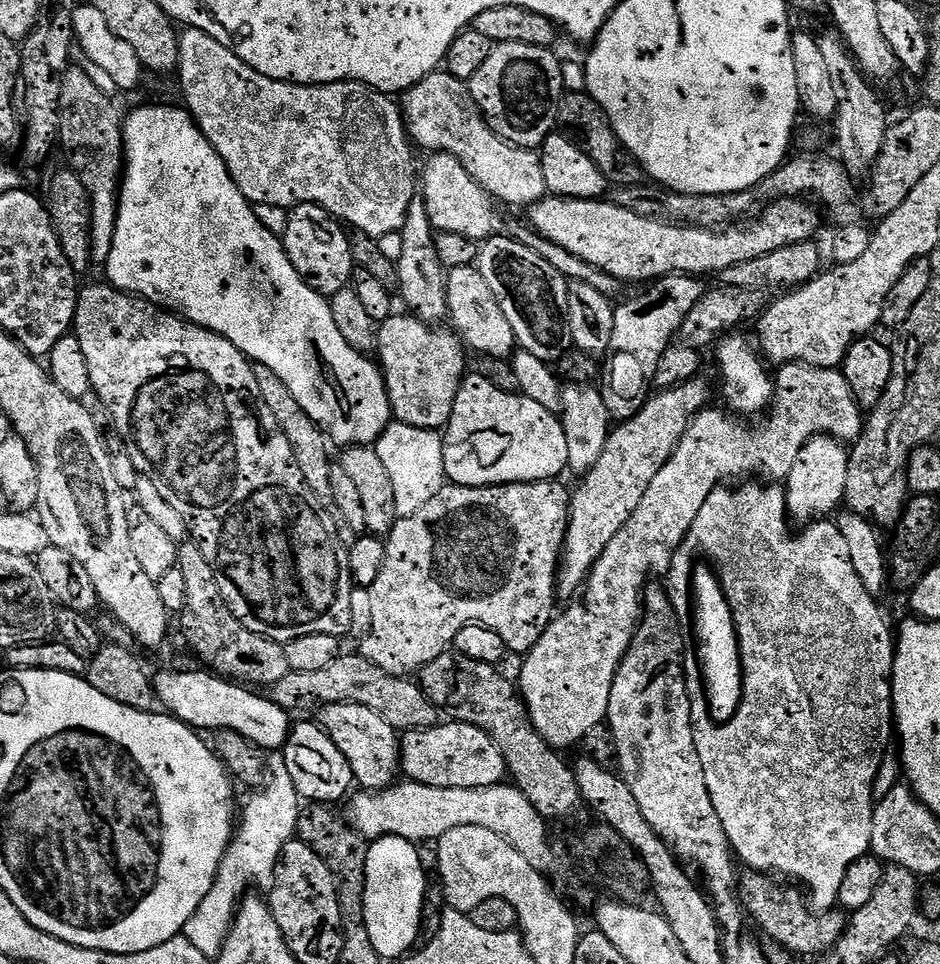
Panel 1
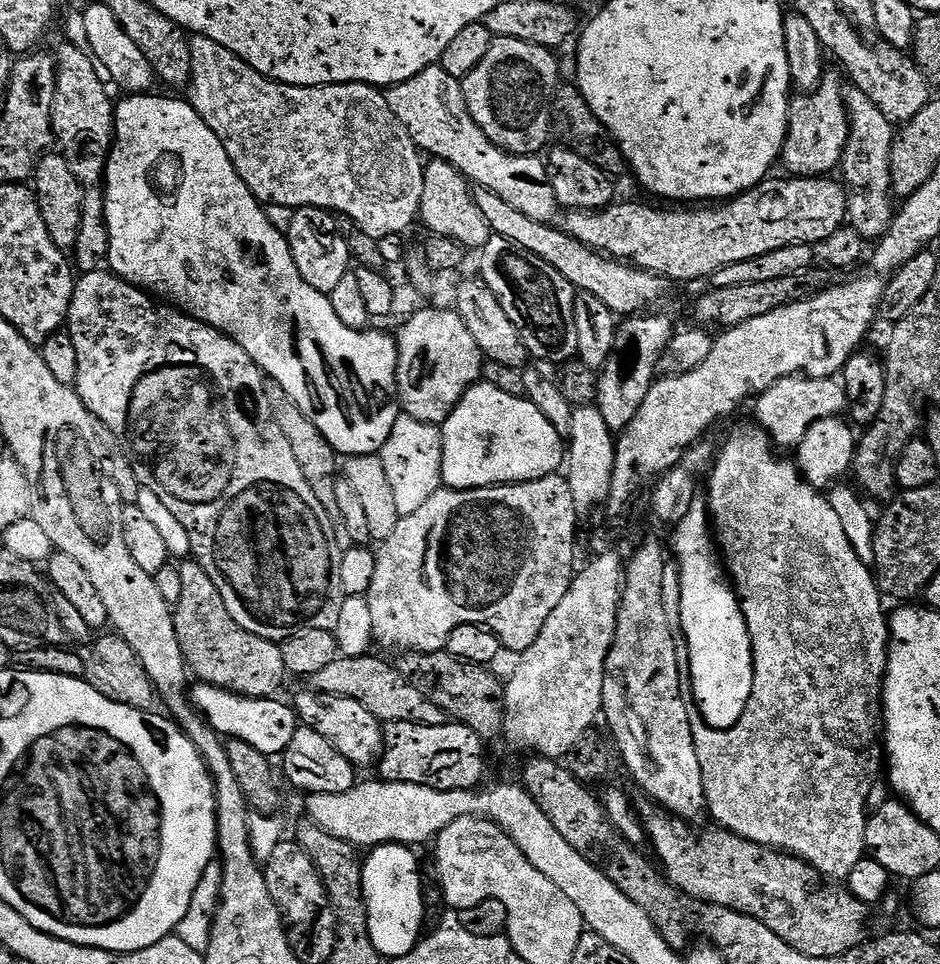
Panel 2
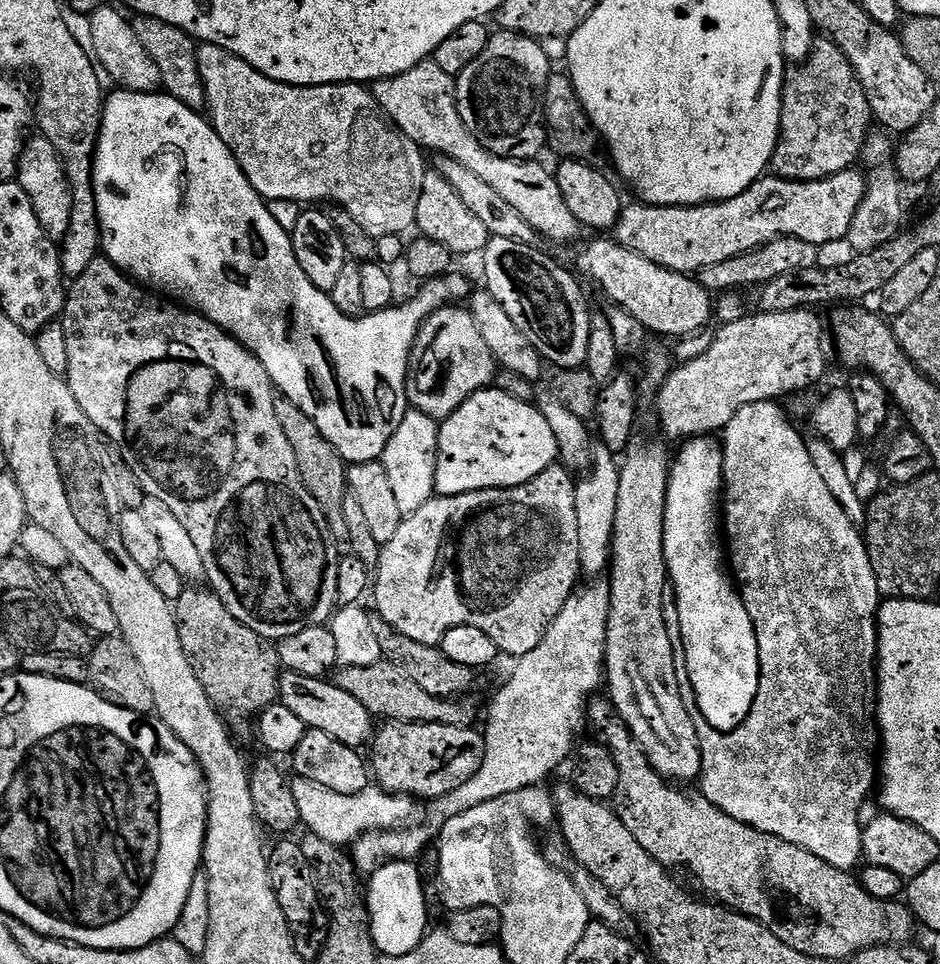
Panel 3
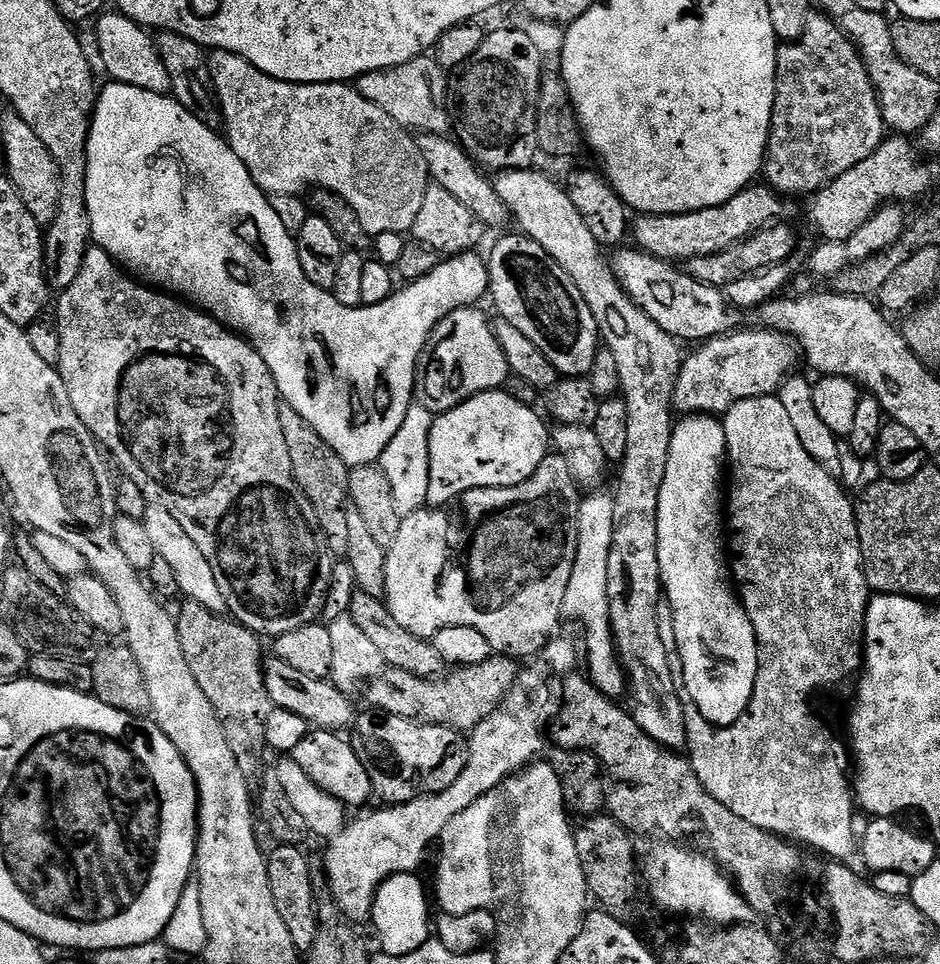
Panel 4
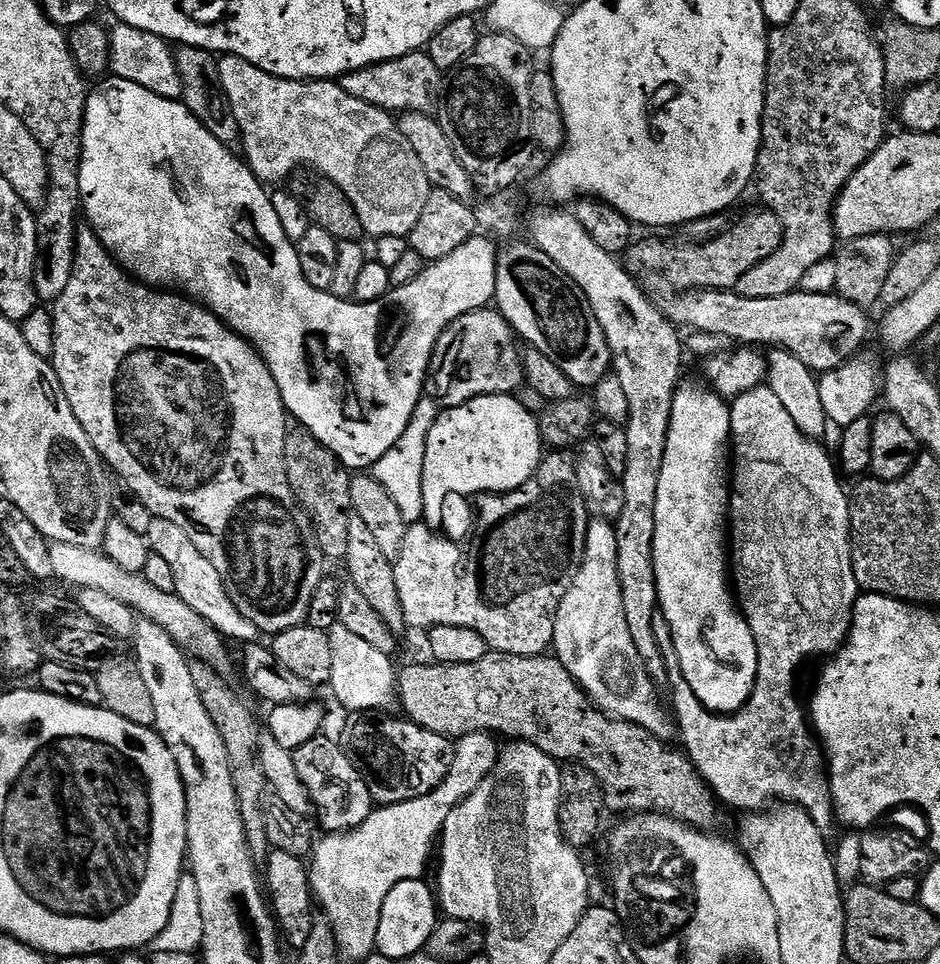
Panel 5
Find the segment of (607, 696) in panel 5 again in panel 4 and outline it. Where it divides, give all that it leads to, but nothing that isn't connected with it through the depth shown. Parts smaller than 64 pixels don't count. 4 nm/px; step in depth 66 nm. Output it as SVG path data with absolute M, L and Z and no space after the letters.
M596 490L591 494L585 495L580 502L580 509L578 510L578 554L574 558L574 574L570 574L570 586L566 586L566 602L564 603L564 616L567 619L577 620L578 623L584 627L584 644L582 640L582 648L588 651L588 669L586 675L591 680L598 690L602 690L602 694L611 696L613 698L620 698L623 692L626 692L626 673L624 665L620 663L620 658L616 654L616 639L612 636L612 623L610 622L610 602L608 601L608 571L610 570L610 546L614 538L614 506L616 505L615 499L611 495L608 496L604 490Z

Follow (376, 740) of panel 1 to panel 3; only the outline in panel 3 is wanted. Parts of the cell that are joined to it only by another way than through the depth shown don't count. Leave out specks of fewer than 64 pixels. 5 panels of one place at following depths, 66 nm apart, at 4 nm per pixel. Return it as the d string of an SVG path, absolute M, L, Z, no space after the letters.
M287 670L280 674L279 703L291 710L297 718L302 718L305 729L330 734L338 742L357 750L363 749L371 741L374 735L374 718L358 702L358 698L346 694L331 679L328 678L306 678L302 674L294 674Z

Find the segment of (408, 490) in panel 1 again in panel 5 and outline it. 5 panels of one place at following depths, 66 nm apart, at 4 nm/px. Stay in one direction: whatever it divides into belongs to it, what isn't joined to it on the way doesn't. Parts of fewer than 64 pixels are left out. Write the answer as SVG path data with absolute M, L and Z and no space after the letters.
M422 398L412 415L410 426L406 426L406 431L386 454L370 470L370 475L378 478L382 486L386 486L390 498L394 498L394 503L398 505L398 510L402 513L402 518L407 524L414 525L421 523L424 518L424 503L422 502L422 466L426 466L426 438L430 438L430 426L440 416L442 409L435 400Z

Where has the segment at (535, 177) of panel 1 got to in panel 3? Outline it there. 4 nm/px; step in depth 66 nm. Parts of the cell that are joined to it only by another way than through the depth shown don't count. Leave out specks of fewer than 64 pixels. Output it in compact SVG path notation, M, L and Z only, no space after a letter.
M432 58L423 60L414 66L414 70L406 70L406 74L375 81L370 91L406 138L413 140L421 150L462 162L462 166L478 174L478 178L484 179L501 198L506 198L506 202L510 202L510 206L514 206L514 210L518 210L518 214L522 214L522 218L526 218L526 222L530 222L532 229L543 239L545 236L556 244L564 244L581 235L580 223L574 214L570 214L570 206L566 206L566 198L562 198L562 190L549 169L547 172L536 160L511 160L490 154L490 150L474 138L462 122L462 114L458 114L454 77L446 74Z

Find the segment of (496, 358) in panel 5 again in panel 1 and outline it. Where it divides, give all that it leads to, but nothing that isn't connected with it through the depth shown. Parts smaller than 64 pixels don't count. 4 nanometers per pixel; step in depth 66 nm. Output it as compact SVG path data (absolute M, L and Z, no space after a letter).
M393 314L376 333L378 363L384 373L392 415L402 424L443 430L448 427L460 383L469 371L469 353L455 331L427 324L411 314L403 315Z

